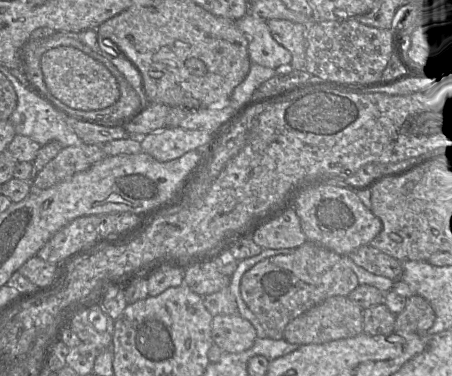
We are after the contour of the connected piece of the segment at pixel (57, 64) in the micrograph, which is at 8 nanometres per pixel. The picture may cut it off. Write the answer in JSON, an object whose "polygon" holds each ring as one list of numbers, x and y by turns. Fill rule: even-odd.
{"polygon":[[72,46,55,47,45,52,41,57,41,69,49,92,75,110,105,109,120,97,118,82,108,68]]}

